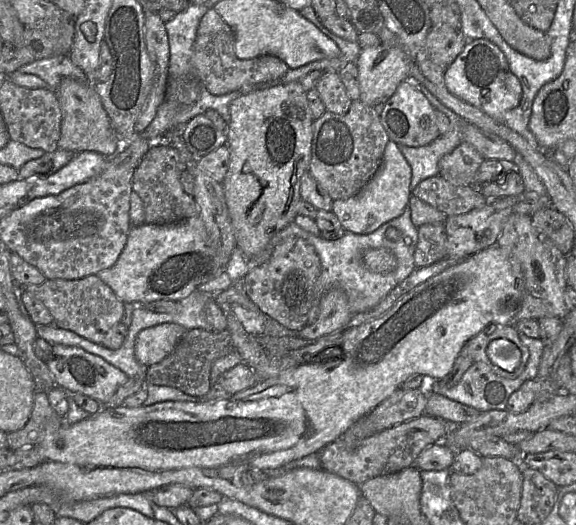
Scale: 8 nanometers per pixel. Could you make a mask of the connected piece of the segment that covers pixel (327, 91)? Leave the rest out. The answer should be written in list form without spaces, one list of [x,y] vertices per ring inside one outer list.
[[[338,72],[323,73],[315,89],[326,111],[338,115],[348,112],[352,100],[348,97]]]

